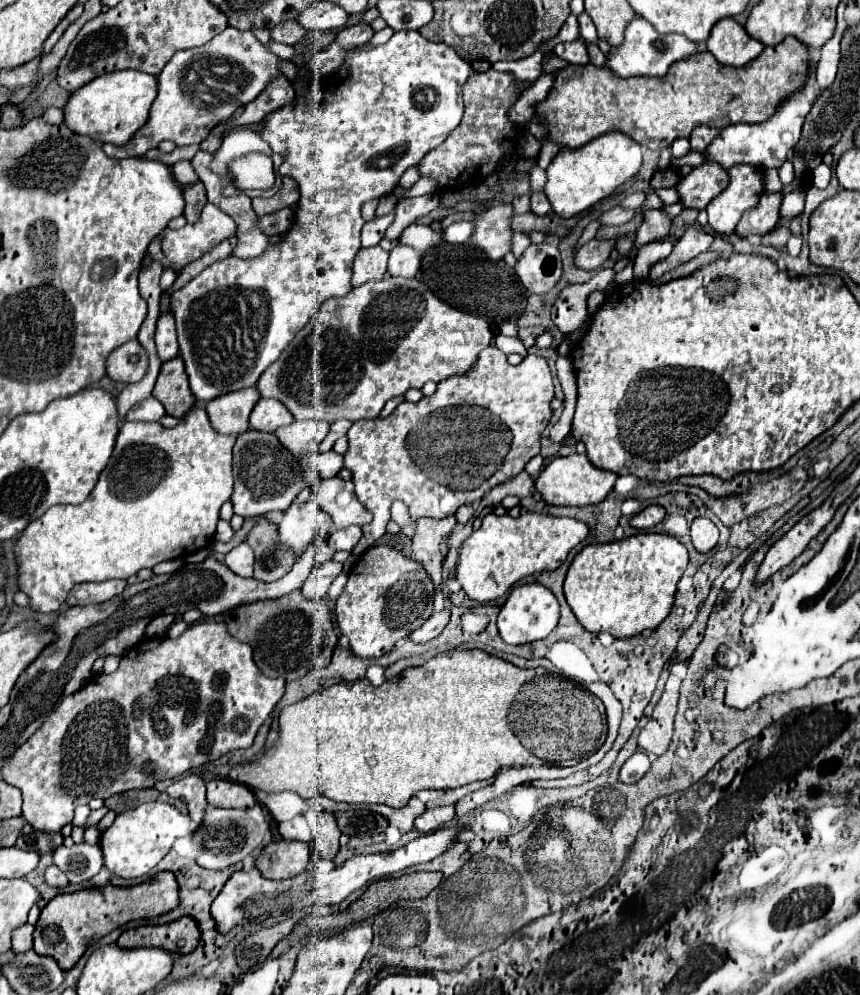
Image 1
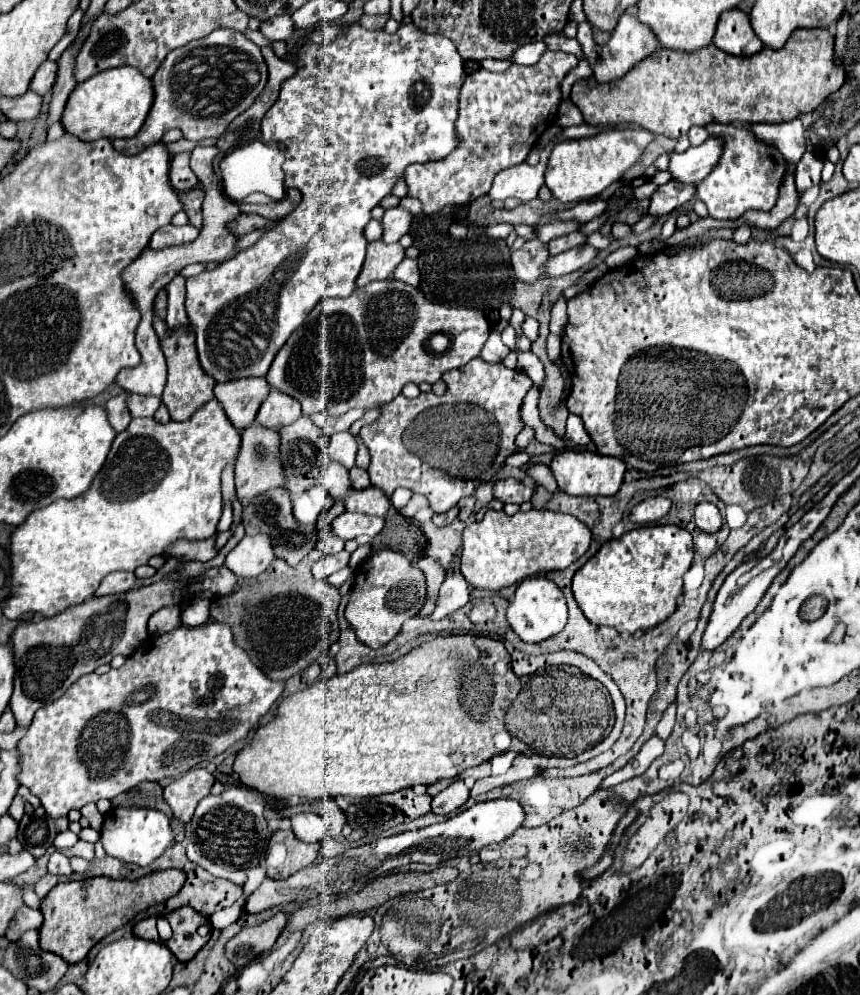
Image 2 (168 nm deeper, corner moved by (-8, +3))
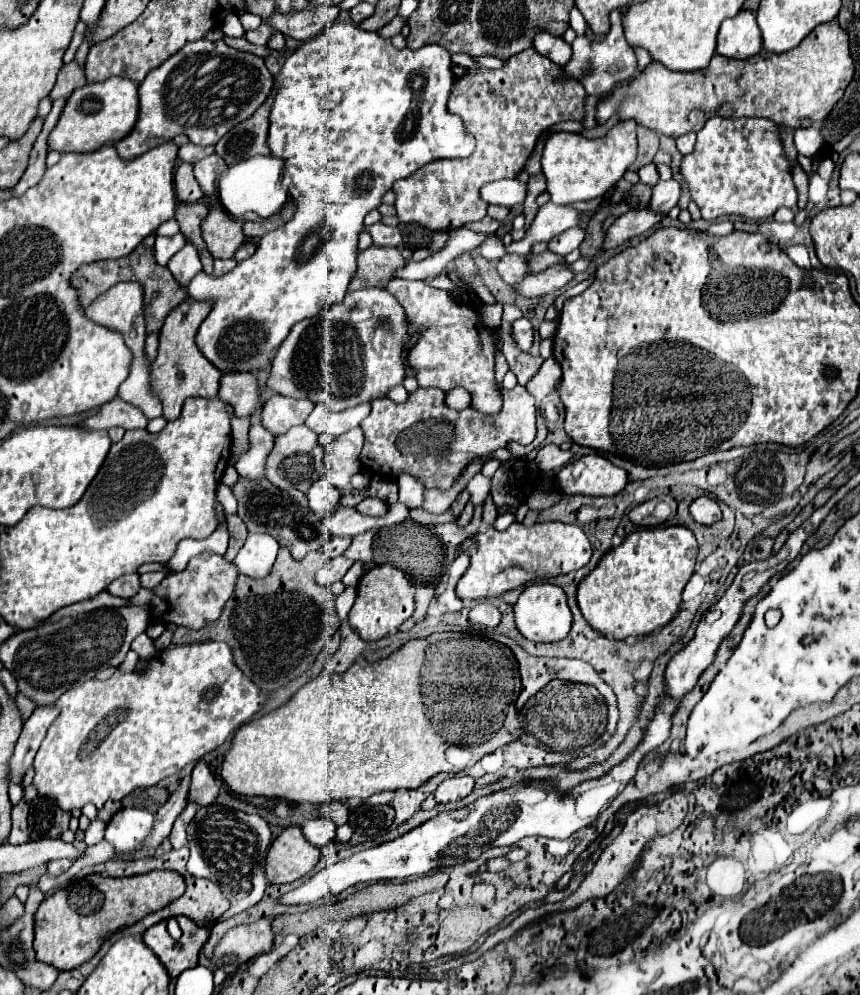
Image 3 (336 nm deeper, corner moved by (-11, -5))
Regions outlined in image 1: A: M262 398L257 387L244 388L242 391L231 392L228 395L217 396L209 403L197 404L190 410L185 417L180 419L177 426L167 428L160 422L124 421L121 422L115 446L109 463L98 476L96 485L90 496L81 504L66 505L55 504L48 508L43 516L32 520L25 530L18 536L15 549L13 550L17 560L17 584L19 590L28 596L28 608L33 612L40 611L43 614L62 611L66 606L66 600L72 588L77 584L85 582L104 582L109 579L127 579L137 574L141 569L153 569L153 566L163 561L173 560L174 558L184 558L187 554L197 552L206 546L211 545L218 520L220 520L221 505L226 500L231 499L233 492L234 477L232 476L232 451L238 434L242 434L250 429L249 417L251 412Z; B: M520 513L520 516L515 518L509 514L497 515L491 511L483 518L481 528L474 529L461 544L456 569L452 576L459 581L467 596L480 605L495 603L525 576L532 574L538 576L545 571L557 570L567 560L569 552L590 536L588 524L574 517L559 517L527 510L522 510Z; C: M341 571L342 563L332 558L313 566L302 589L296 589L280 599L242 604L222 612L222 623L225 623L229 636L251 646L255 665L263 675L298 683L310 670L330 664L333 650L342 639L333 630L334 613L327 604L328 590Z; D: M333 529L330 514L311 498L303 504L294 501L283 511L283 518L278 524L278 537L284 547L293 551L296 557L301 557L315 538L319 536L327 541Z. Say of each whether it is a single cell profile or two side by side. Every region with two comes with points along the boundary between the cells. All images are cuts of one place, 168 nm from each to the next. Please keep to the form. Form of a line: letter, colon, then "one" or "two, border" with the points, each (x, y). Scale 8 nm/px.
A: two, border (203, 404), (209, 423), (217, 431), (231, 434), (235, 437)
B: one
C: two, border (302, 589), (301, 593), (306, 598), (327, 599)
D: one

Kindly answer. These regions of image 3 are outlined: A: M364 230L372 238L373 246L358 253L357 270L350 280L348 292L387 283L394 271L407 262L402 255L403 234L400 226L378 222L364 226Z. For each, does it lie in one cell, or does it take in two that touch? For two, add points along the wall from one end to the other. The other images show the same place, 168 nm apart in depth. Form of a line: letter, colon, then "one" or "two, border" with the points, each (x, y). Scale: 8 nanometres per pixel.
A: two, border (373, 246), (398, 245), (400, 247)

